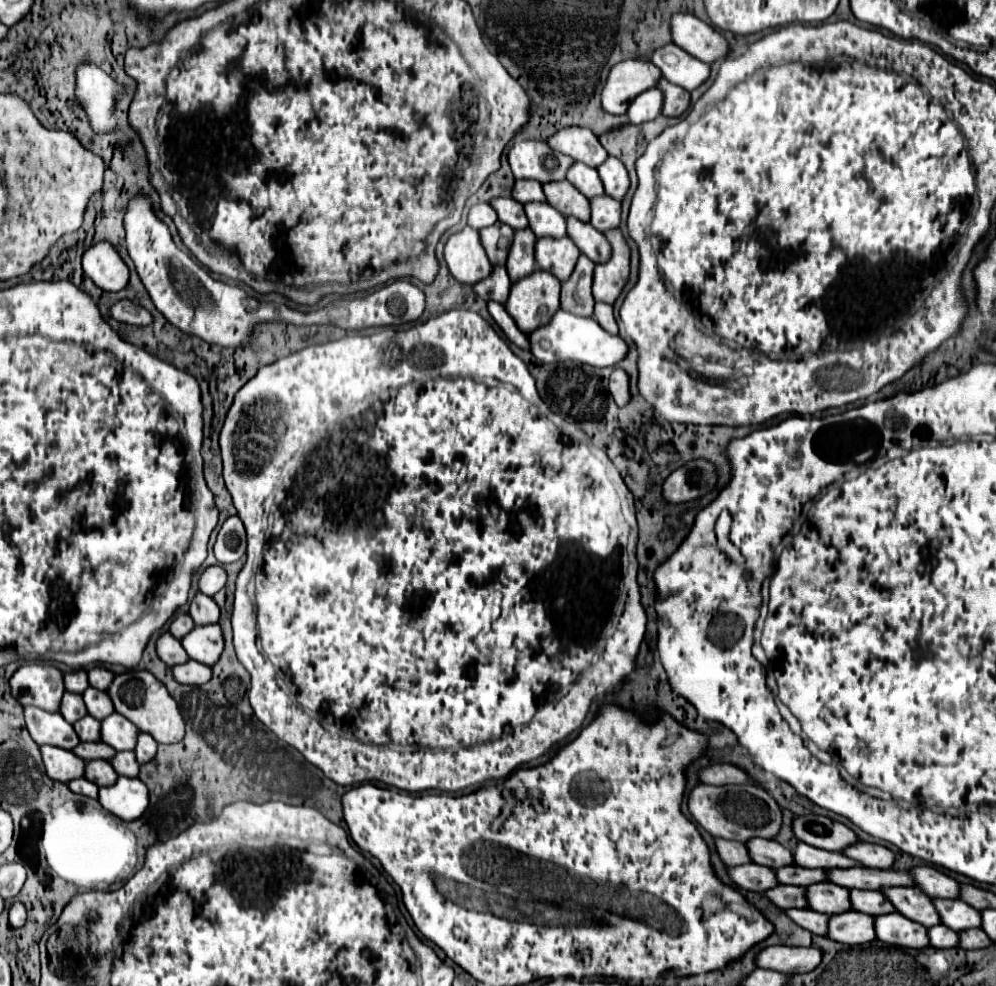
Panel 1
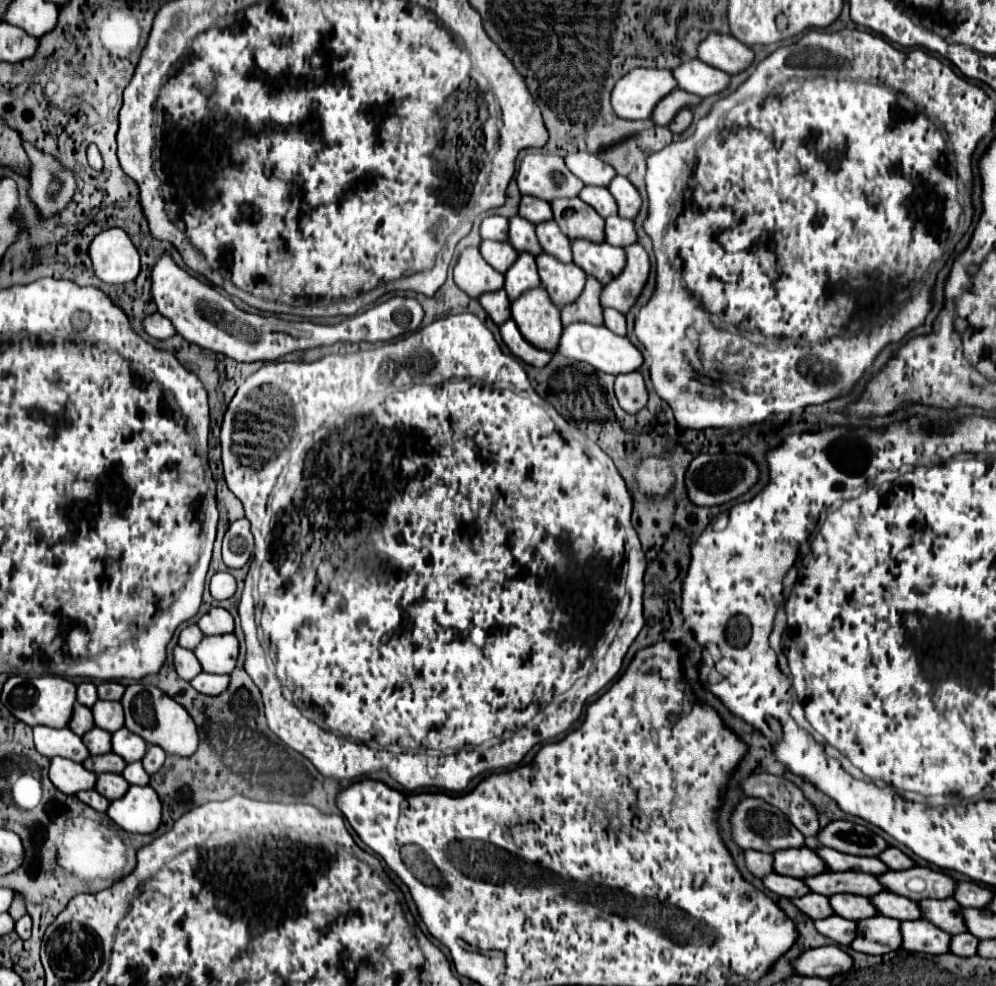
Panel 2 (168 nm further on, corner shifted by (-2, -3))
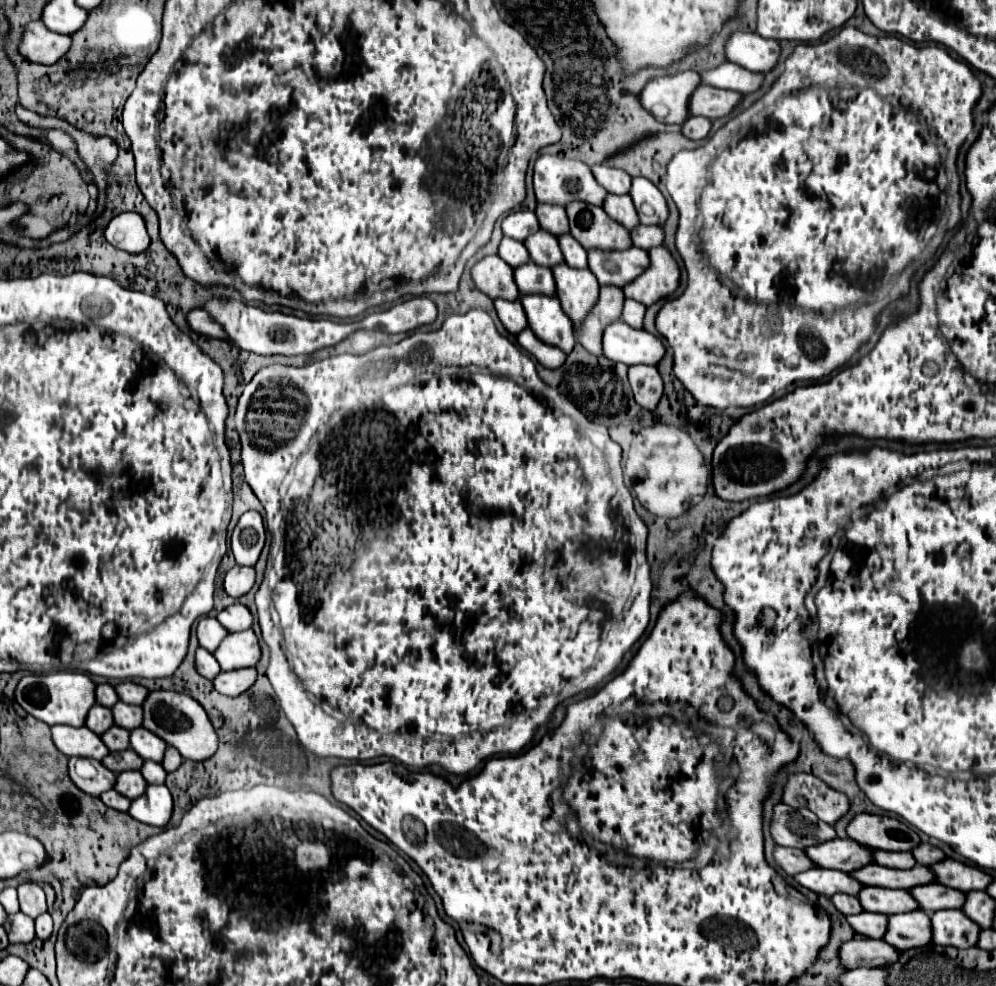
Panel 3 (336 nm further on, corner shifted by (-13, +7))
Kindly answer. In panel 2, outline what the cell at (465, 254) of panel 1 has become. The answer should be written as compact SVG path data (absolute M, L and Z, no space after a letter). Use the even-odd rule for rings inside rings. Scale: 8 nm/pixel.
M469 246L461 250L455 264L455 284L471 298L479 298L481 292L503 288L503 274L483 260L477 246Z

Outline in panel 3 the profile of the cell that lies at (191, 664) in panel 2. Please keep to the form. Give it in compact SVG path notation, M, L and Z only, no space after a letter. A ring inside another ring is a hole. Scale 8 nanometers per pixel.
M204 648L196 650L196 668L208 680L214 680L214 676L218 676L218 672L220 672L220 666L218 666L216 658Z

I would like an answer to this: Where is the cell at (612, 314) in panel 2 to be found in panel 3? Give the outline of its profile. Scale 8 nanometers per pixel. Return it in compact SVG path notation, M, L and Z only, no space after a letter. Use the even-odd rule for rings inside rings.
M626 300L624 302L624 310L622 310L622 320L634 328L642 328L644 324L644 314L646 314L646 306L636 302L636 300Z

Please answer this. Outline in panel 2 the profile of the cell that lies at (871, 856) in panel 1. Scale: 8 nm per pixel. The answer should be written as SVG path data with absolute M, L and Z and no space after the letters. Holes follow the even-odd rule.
M891 846L879 854L879 860L885 862L889 870L907 870L915 866L915 862L909 856L905 856L899 848L891 848Z

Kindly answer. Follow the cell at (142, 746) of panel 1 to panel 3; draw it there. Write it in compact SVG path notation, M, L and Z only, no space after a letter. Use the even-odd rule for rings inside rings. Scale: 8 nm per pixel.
M168 748L166 750L166 756L164 756L164 760L162 760L162 766L164 766L164 770L166 772L174 772L180 764L182 764L182 756L176 752L176 748Z

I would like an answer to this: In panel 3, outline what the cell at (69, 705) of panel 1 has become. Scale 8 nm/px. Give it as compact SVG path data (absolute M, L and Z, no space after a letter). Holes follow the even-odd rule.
M94 704L90 714L88 714L88 720L86 720L86 726L96 732L98 736L102 736L108 728L114 726L114 718L112 718L112 710L106 708L106 706L100 706L100 704Z

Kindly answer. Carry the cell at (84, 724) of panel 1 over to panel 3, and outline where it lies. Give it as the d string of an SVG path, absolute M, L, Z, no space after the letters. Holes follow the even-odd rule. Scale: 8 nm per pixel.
M112 726L108 732L102 734L102 742L108 746L110 752L122 752L130 748L130 732L120 726Z

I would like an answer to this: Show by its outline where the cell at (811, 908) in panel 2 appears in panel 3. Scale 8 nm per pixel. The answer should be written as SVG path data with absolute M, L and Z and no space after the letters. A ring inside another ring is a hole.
M836 894L832 896L832 902L834 906L842 912L842 914L860 914L862 912L862 906L860 902L854 898L854 896L846 896L846 894Z

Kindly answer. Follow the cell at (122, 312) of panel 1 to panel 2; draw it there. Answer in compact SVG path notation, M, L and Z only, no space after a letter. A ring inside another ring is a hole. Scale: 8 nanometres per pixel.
M159 312L149 314L149 316L143 318L143 330L151 338L157 338L157 340L165 340L165 338L169 338L169 336L175 334L175 328L171 326L171 322L165 316L161 316Z

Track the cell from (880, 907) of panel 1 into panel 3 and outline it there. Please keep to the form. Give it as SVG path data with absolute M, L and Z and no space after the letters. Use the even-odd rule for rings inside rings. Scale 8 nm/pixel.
M938 882L912 888L910 892L918 900L920 908L926 912L936 912L936 910L944 910L944 908L962 908L964 900L966 900L964 892L942 886Z

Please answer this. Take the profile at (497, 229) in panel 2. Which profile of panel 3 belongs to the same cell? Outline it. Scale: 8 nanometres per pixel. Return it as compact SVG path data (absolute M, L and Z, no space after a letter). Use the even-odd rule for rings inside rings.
M522 210L522 212L508 214L502 222L502 230L504 230L504 236L510 236L514 240L524 242L530 234L540 230L540 224L538 224L538 218L534 212Z

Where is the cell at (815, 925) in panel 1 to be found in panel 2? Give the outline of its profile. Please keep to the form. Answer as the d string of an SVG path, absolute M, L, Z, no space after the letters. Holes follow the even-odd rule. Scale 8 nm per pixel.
M835 914L823 920L815 920L815 928L819 930L819 934L827 936L829 940L841 946L849 946L851 938L855 938L855 922L847 918L839 918Z

